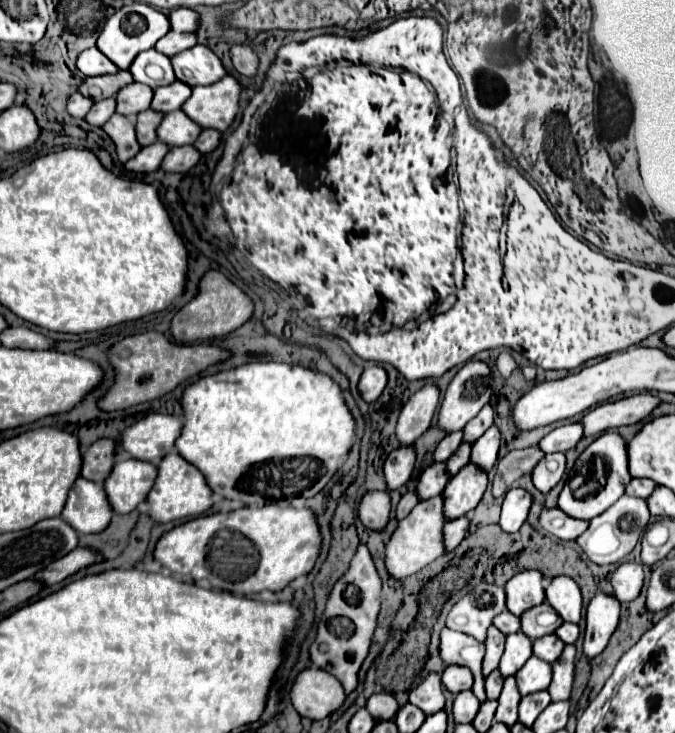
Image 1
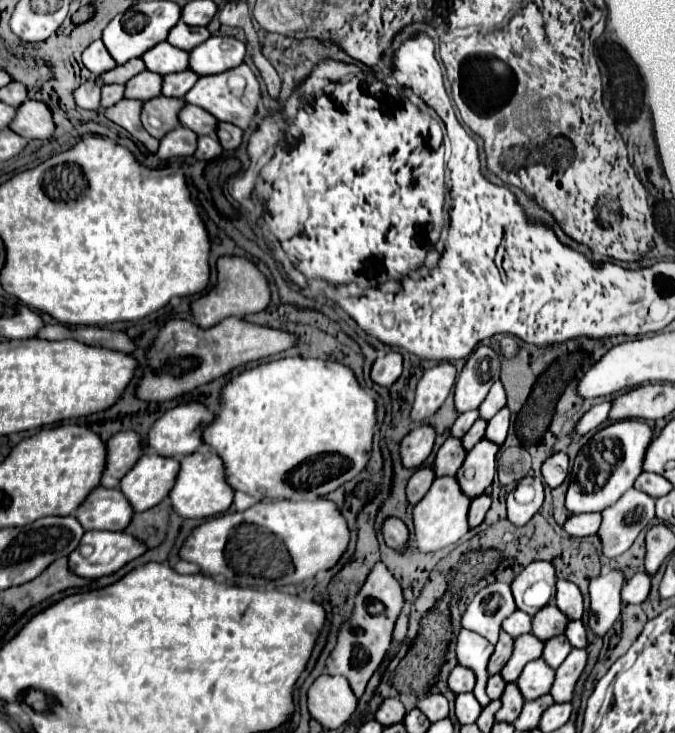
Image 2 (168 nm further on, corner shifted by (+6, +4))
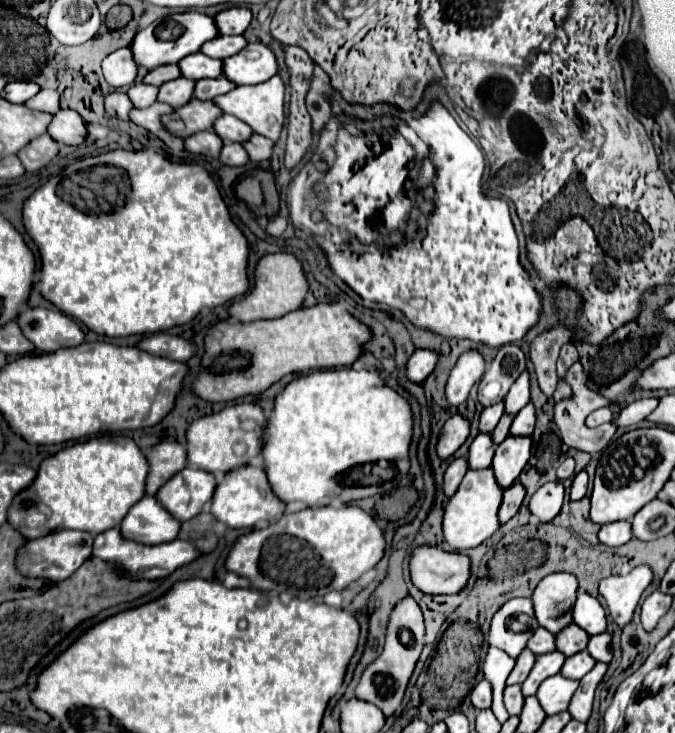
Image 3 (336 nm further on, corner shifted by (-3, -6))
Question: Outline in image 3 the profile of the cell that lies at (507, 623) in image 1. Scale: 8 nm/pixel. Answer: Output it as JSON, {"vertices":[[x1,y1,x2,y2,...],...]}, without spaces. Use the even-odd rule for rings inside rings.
{"vertices":[[537,628,537,632,533,634,533,638,529,640,527,648,531,648,531,652,533,652,535,656,553,652,553,650,555,650,555,634,551,634,551,632,545,630,545,628]]}

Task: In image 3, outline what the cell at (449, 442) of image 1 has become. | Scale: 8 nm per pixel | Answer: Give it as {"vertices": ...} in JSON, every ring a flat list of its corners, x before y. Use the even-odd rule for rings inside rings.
{"vertices":[[503,400,487,406,487,408,481,412,481,418,479,418,479,430,481,430,481,432,493,432,493,428,495,428,497,422,499,422,499,418,503,416,503,412,505,412]]}

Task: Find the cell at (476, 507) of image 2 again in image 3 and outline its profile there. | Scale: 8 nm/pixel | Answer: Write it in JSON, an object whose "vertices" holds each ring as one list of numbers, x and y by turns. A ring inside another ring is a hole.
{"vertices":[[515,482,513,486,509,486,503,494,503,504,499,508,499,520,501,522,511,520,517,514,523,498,525,498,525,486,521,482]]}

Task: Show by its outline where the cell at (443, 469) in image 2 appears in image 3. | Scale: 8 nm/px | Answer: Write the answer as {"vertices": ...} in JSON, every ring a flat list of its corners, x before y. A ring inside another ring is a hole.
{"vertices":[[481,432,473,440,473,444,469,448,469,454,467,454,469,456,469,466,471,468,487,468,487,466,491,466,495,448,497,448,497,444,493,442,493,436,487,434,487,432]]}

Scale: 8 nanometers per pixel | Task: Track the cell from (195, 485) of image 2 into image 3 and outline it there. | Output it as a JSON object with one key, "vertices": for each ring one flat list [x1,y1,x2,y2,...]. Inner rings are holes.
{"vertices":[[255,458,247,466,233,470,223,480,219,480,211,512,219,522,227,524,229,528,253,528,257,522,271,522,277,514,281,516,285,512,285,502,279,500,271,488,265,474,265,462,261,458]]}

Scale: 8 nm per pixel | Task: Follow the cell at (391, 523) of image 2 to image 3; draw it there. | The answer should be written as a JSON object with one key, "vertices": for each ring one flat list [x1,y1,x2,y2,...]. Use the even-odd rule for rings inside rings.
{"vertices":[[419,546,411,554,411,580,425,594,459,594,471,578,471,558,433,546]]}

